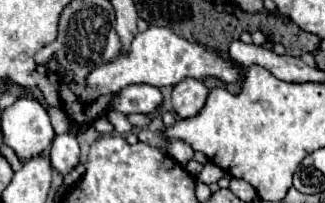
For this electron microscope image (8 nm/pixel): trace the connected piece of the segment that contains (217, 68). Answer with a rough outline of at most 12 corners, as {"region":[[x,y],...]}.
{"region":[[150,26],[86,84],[54,70],[66,116],[92,124],[126,86],[242,80],[218,50]]}

